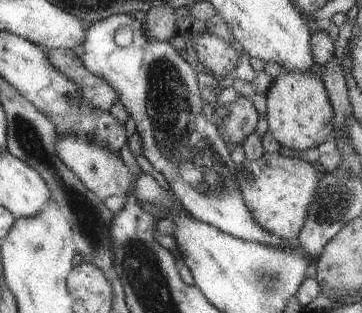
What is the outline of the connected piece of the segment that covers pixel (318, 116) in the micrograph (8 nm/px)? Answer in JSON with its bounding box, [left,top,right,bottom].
[265,71,334,151]

